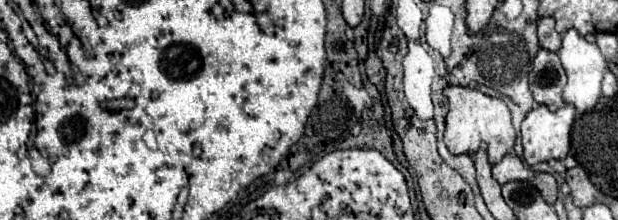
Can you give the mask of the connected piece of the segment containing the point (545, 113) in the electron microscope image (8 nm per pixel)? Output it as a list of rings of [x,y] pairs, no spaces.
[[[545,105],[531,109],[521,123],[525,161],[529,165],[551,159],[563,161],[571,147],[573,119],[575,107],[571,105],[565,105],[555,113]]]

